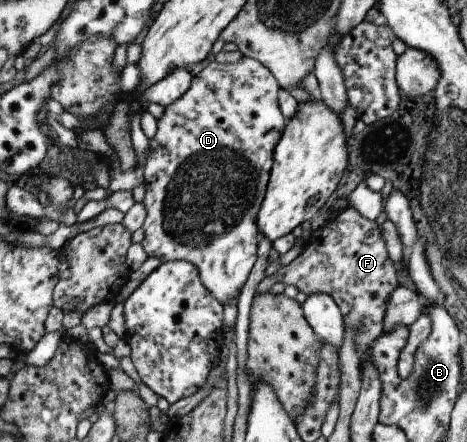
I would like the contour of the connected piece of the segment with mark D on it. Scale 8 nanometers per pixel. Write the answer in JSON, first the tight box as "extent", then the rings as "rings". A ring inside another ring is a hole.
{"extent":[141,57,286,303],"rings":[[[242,57],[231,64],[218,64],[210,62],[206,68],[202,68],[196,76],[190,80],[189,88],[172,104],[168,104],[162,112],[162,116],[156,122],[156,133],[149,140],[147,157],[144,162],[144,206],[145,218],[142,224],[144,239],[141,246],[147,257],[155,257],[160,264],[164,262],[184,261],[192,264],[198,272],[200,283],[220,302],[227,303],[228,300],[238,299],[240,288],[244,286],[248,274],[257,258],[258,232],[256,230],[256,212],[262,203],[262,196],[266,189],[269,173],[272,167],[273,150],[280,140],[286,120],[283,118],[278,105],[279,86],[272,74],[252,58]]]}

